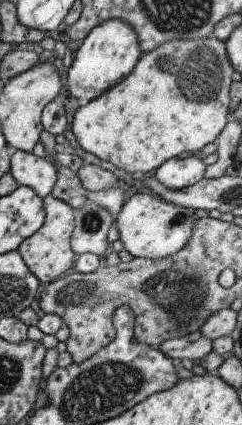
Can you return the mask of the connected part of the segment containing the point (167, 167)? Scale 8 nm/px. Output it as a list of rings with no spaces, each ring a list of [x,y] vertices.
[[[194,155],[171,157],[156,168],[154,177],[167,188],[179,190],[199,182],[204,177],[204,170],[203,162]]]

